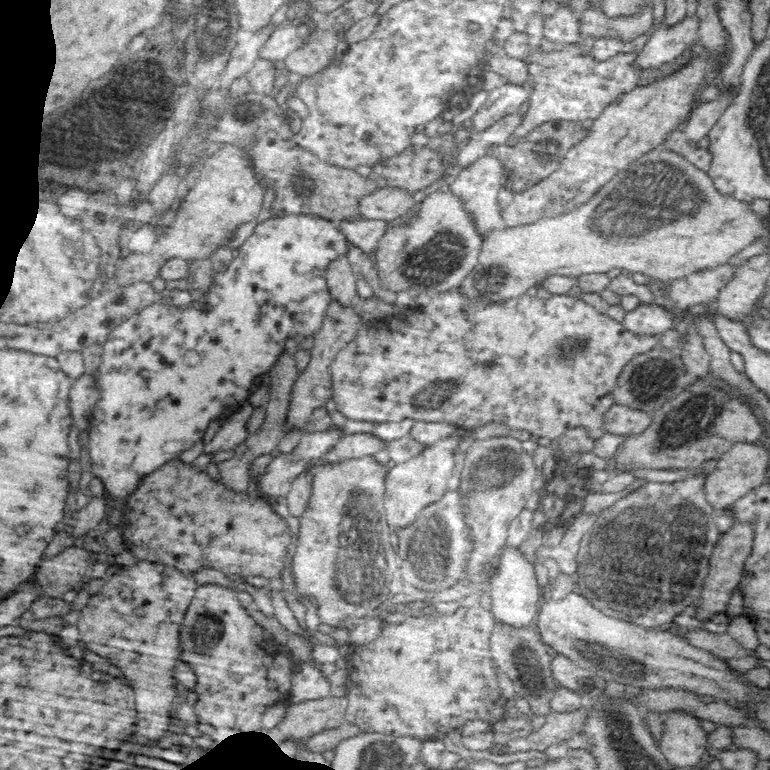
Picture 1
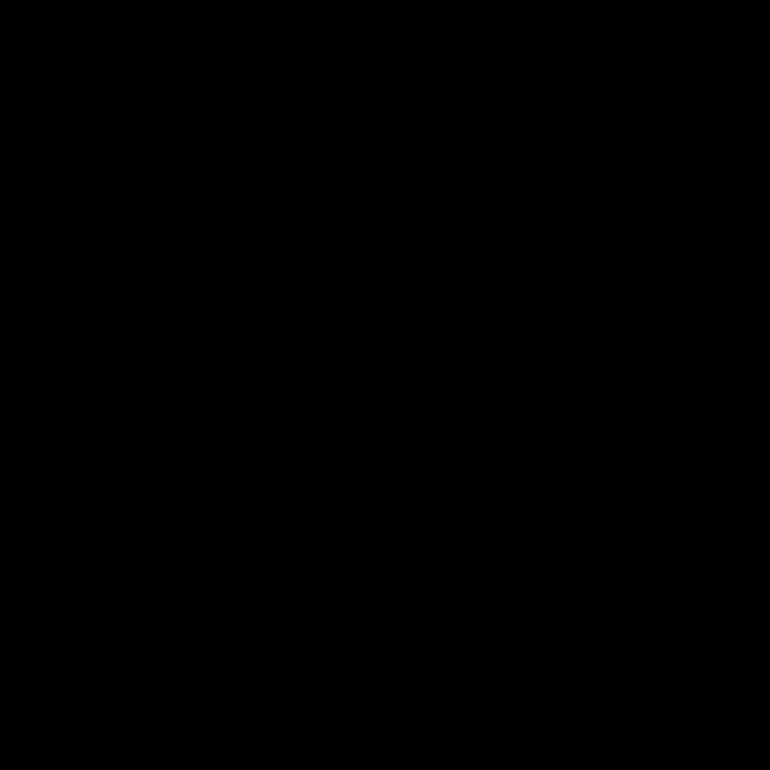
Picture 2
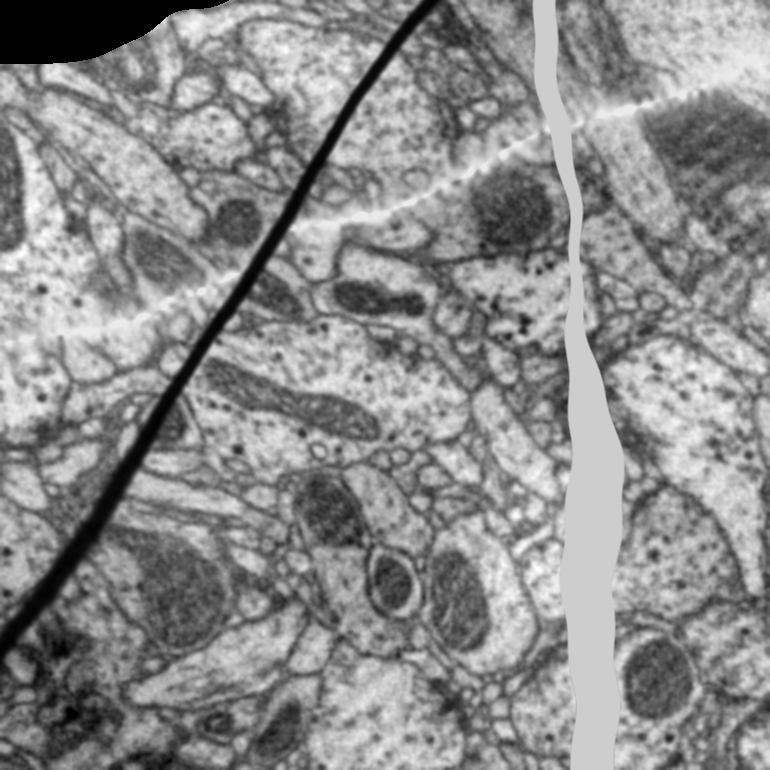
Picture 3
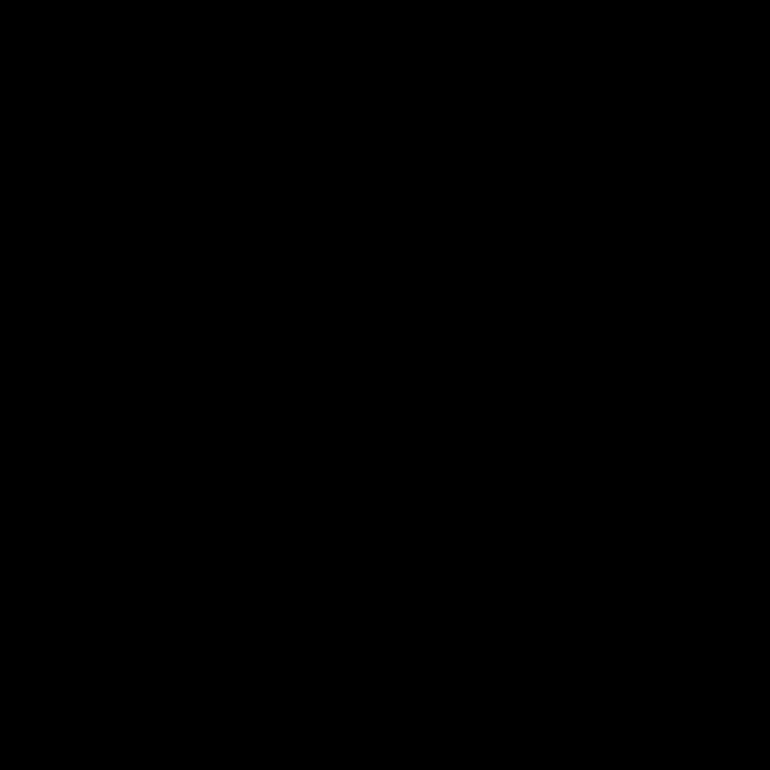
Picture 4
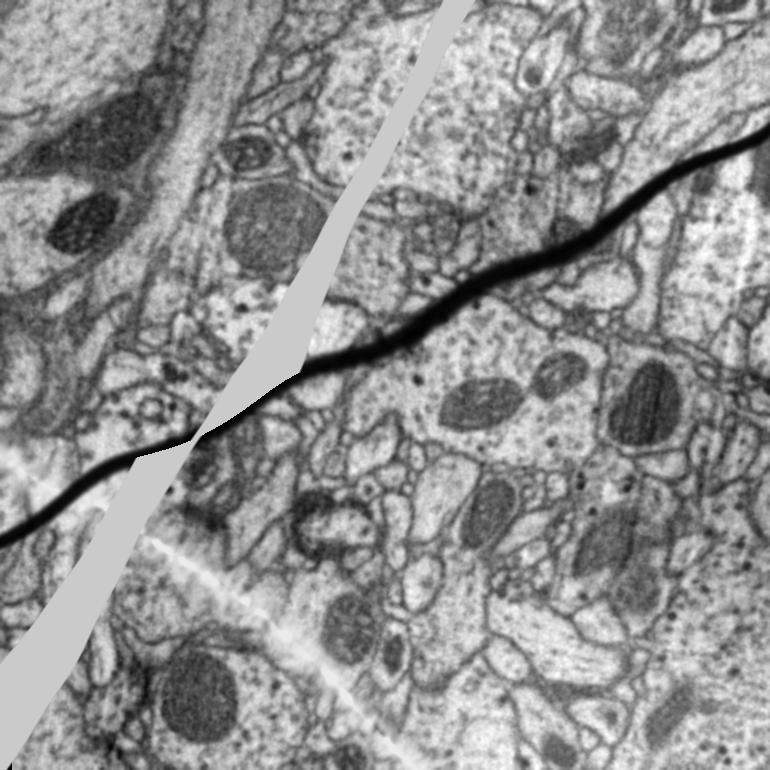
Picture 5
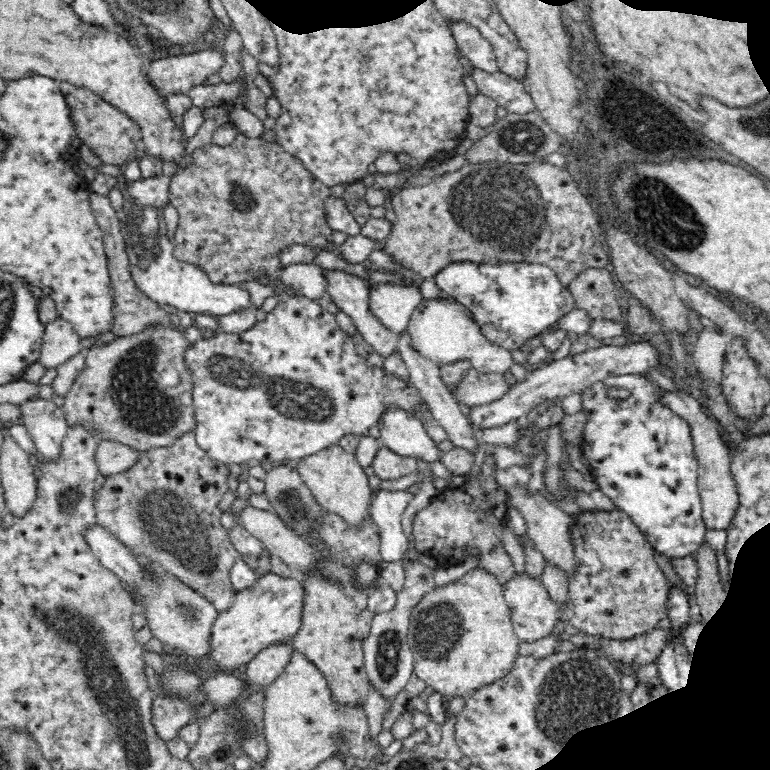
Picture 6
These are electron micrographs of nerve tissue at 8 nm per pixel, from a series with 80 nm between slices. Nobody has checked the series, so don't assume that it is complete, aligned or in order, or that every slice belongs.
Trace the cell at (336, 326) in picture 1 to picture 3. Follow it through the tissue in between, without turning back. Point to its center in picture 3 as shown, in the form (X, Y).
(509, 442)

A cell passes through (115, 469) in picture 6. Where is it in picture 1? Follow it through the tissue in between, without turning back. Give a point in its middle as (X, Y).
(619, 420)

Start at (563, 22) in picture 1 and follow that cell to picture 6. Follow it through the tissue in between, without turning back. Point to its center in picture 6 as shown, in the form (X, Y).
(176, 75)

